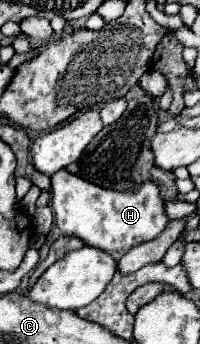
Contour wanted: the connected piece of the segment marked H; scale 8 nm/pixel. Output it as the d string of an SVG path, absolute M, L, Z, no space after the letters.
M60 170L50 178L52 178L50 208L54 210L56 226L64 234L84 238L88 246L108 252L124 252L160 236L170 222L156 182L144 180L134 192L118 192L86 182L66 170Z

